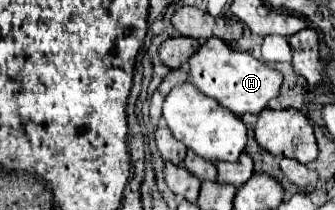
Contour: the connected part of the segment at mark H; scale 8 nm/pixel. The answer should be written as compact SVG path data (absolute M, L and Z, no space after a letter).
M208 39L188 61L190 65L190 83L202 91L204 95L214 97L222 107L230 109L236 117L242 117L244 113L258 115L262 109L266 109L268 101L278 97L282 73L276 69L260 63L248 53L240 53L232 49L228 43L220 39Z

